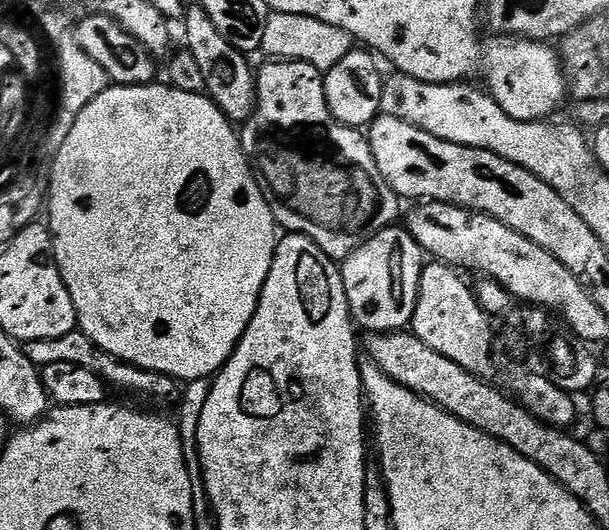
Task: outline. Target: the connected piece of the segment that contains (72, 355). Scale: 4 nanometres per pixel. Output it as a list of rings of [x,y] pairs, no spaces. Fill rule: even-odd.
[[[81,331],[61,335],[61,339],[28,341],[23,345],[23,354],[34,365],[40,367],[49,363],[77,363],[81,367],[85,367],[85,371],[96,373],[112,390],[120,389],[121,392],[128,393],[131,397],[144,397],[145,400],[152,401],[156,405],[154,408],[159,411],[167,411],[163,409],[167,409],[170,405],[175,405],[179,401],[181,385],[175,378],[164,373],[154,373],[117,359],[106,353],[101,347],[97,347],[97,343],[93,343],[93,339],[89,339]]]

